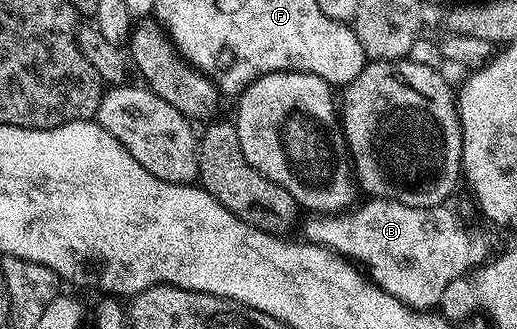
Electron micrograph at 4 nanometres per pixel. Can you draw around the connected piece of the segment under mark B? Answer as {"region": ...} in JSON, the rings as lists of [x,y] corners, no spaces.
{"region":[[[388,198],[364,201],[368,202],[362,203],[356,211],[345,209],[343,212],[320,212],[315,216],[308,216],[304,222],[303,237],[313,246],[323,246],[332,254],[359,264],[375,285],[413,310],[428,312],[439,307],[446,284],[469,273],[470,267],[481,261],[480,254],[486,253],[492,246],[486,235],[471,234],[464,227],[463,220],[454,211],[448,210],[447,205],[414,208],[391,202]]]}

